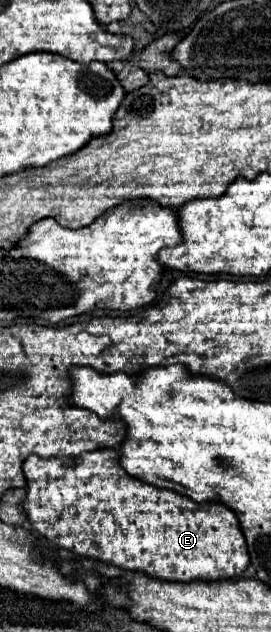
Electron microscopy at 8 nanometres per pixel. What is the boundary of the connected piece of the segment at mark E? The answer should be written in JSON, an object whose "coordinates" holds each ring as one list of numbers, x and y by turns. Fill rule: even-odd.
{"coordinates":[[100,449,78,457,48,457,30,455,24,461,28,481,26,513,32,527,50,543,68,549,80,557,100,563,110,563,126,571,142,571,164,581,216,581,240,577,250,565,244,533,234,511,222,503,194,503,188,497,152,487,130,477,120,465,120,449]]}

